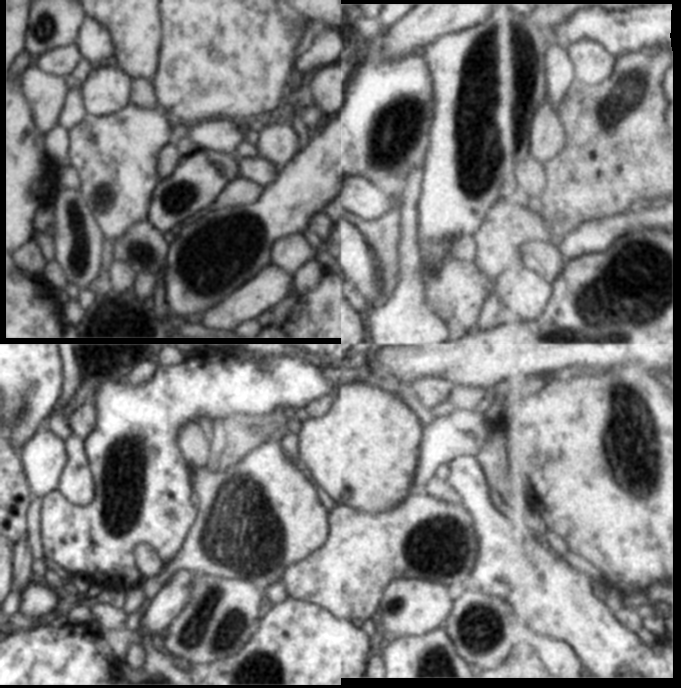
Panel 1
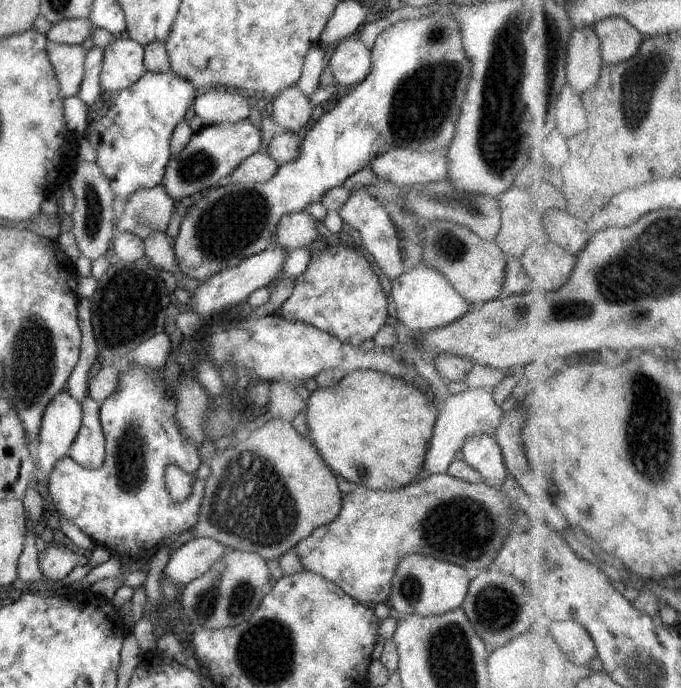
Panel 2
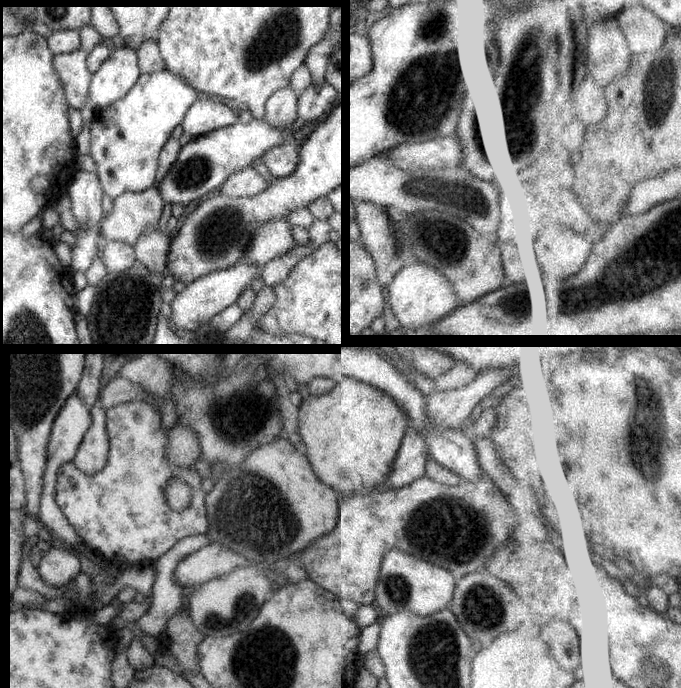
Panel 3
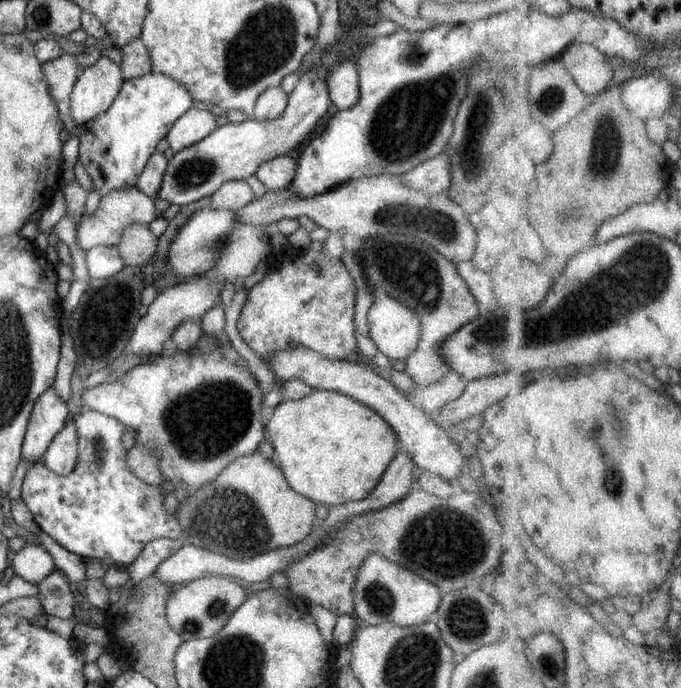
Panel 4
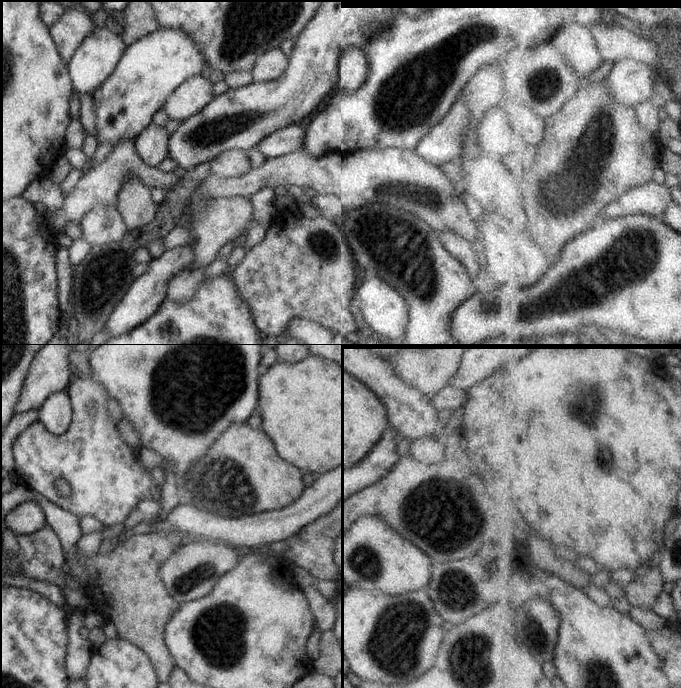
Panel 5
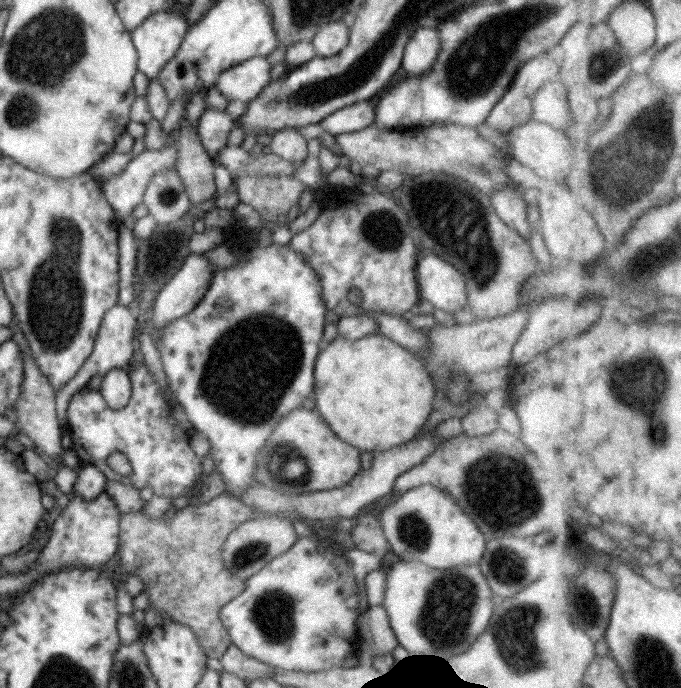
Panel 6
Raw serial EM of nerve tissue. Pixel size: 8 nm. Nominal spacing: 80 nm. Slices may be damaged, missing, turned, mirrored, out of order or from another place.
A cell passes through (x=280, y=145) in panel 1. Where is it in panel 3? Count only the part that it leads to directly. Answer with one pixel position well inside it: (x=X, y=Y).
(x=279, y=110)

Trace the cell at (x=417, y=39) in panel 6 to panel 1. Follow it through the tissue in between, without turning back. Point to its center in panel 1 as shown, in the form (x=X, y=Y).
(x=332, y=88)

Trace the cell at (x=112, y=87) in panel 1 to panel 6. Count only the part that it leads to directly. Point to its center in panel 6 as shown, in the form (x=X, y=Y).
(x=157, y=38)

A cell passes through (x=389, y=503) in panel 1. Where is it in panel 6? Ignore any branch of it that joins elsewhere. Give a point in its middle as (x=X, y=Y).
(x=374, y=394)

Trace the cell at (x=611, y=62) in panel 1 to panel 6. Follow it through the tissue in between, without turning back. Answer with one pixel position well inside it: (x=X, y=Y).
(x=634, y=23)

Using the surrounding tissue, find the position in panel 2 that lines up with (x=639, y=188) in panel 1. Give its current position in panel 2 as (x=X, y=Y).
(x=667, y=163)

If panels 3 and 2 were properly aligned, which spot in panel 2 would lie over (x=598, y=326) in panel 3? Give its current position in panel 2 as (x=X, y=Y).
(x=586, y=336)

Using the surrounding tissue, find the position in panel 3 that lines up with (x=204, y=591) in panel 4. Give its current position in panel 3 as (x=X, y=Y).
(x=232, y=585)

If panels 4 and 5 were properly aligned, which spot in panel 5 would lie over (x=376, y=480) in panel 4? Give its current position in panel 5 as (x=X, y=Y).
(x=371, y=452)

